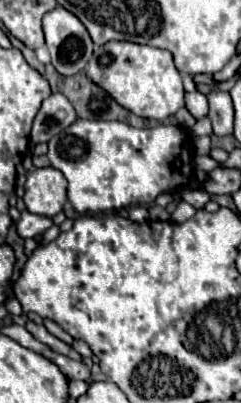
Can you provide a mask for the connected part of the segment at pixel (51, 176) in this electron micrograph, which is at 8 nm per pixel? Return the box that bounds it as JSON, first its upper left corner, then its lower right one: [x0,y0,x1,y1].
[25,168,67,218]

